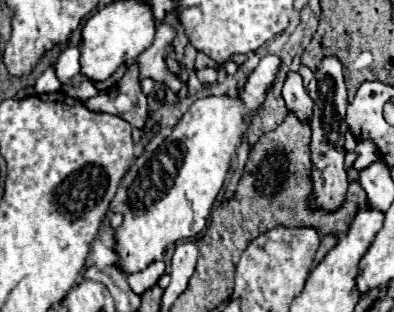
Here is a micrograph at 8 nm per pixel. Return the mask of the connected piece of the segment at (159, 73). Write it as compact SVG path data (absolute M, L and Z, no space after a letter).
M159 24L153 44L147 50L143 50L133 62L139 68L139 80L151 78L157 84L167 84L175 94L179 94L182 82L179 82L177 76L171 74L165 66L165 52L167 52L173 36L175 36L175 30L169 24Z

